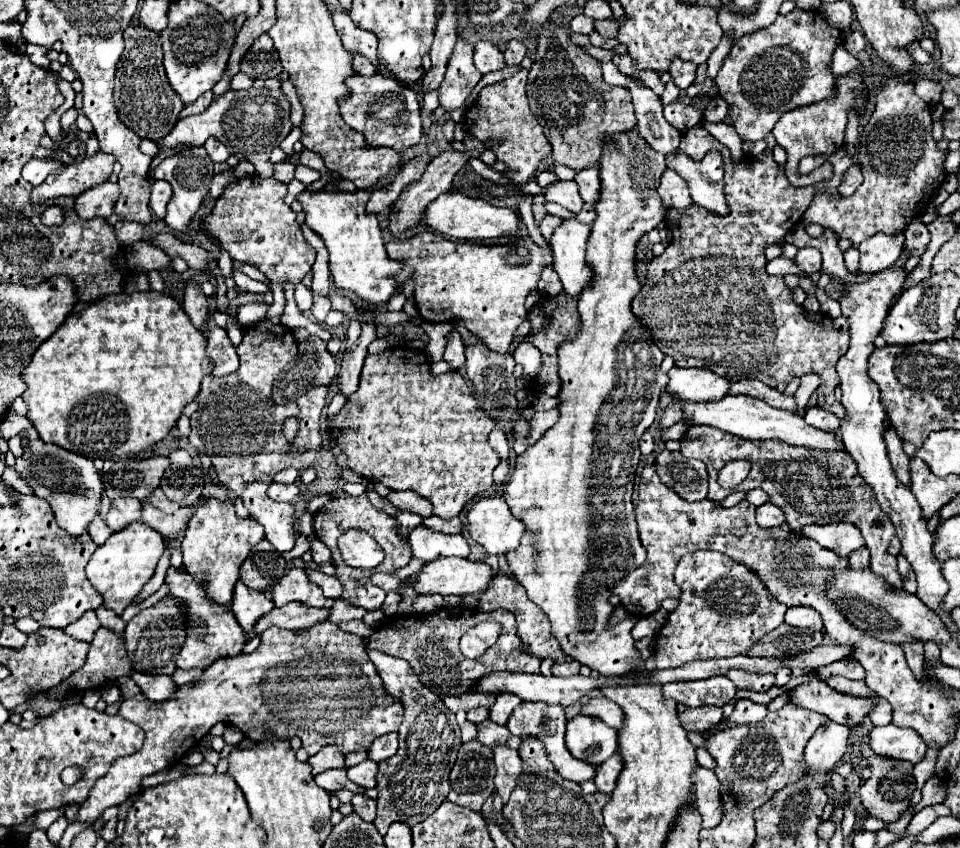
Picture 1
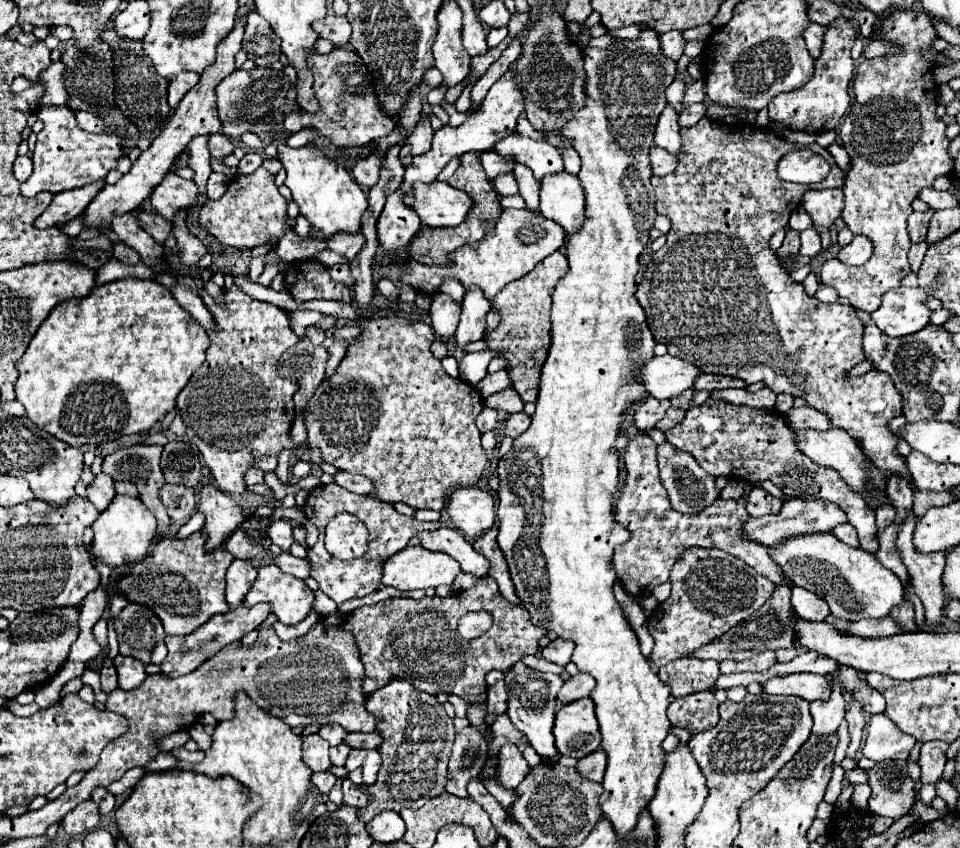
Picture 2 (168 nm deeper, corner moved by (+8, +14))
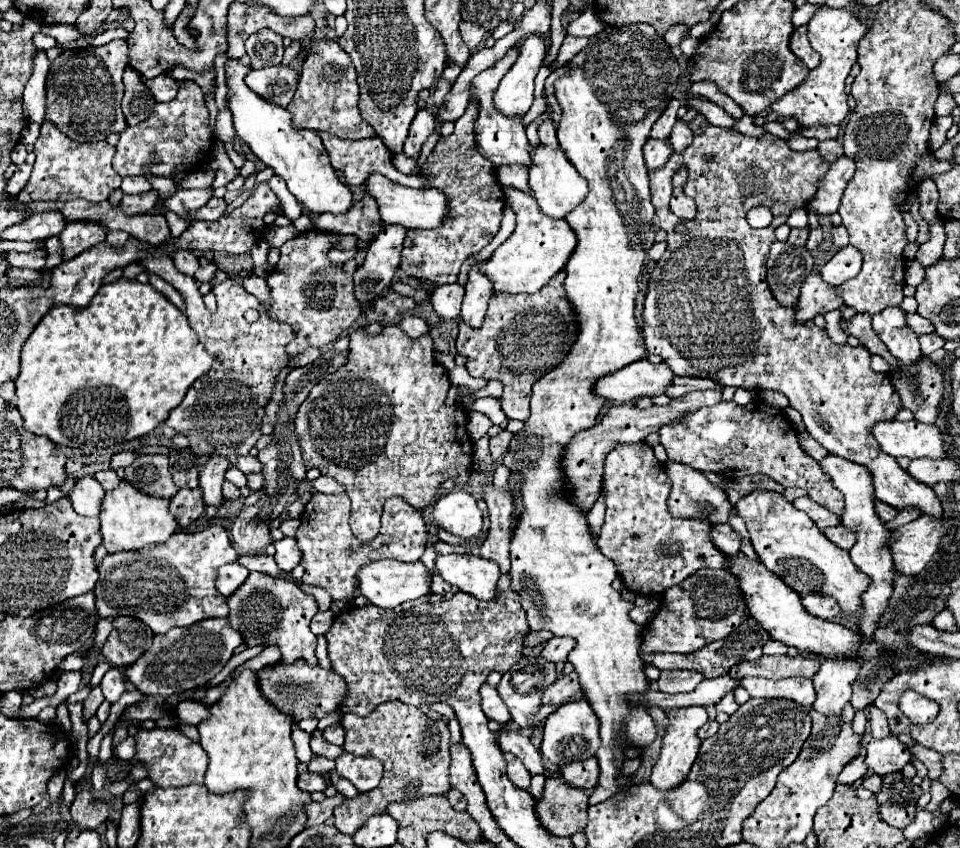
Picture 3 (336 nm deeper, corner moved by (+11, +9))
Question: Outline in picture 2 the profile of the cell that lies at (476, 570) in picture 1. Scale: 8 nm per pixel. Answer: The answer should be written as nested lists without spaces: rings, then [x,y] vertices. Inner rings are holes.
[[[407,546],[405,550],[393,554],[383,564],[383,586],[393,586],[395,590],[427,590],[441,584],[453,584],[459,574],[457,562],[447,554],[433,554],[423,546]]]

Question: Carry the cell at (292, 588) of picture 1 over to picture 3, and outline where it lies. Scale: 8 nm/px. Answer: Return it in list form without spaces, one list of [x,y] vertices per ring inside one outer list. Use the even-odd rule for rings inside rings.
[[[250,573],[246,583],[228,599],[230,615],[228,621],[234,629],[238,629],[244,637],[244,643],[248,647],[254,647],[258,643],[268,643],[268,645],[278,645],[282,651],[282,663],[294,663],[296,659],[306,659],[310,665],[316,665],[316,635],[310,631],[310,621],[318,613],[318,605],[312,595],[306,595],[300,591],[298,583],[286,577],[270,577],[264,573]]]

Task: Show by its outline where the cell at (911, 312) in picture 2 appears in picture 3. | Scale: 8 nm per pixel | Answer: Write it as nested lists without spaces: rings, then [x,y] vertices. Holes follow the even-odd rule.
[[[886,307],[872,317],[872,327],[890,353],[898,359],[898,365],[916,363],[920,357],[918,335],[906,323],[906,311],[900,307]]]

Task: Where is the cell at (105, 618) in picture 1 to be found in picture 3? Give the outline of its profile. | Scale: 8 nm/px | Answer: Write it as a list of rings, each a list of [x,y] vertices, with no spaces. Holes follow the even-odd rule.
[[[112,667],[112,669],[104,675],[104,679],[102,679],[104,699],[110,701],[110,703],[116,703],[124,691],[126,691],[124,673],[122,673],[118,667]]]

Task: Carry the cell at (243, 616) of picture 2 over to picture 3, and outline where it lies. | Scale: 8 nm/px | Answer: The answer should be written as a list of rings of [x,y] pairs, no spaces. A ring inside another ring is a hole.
[[[206,619],[190,627],[174,627],[168,633],[154,637],[154,643],[146,655],[142,655],[134,667],[126,667],[126,677],[144,695],[170,697],[176,691],[194,689],[208,683],[240,645],[242,635],[238,635],[238,631],[234,631],[226,619]]]

